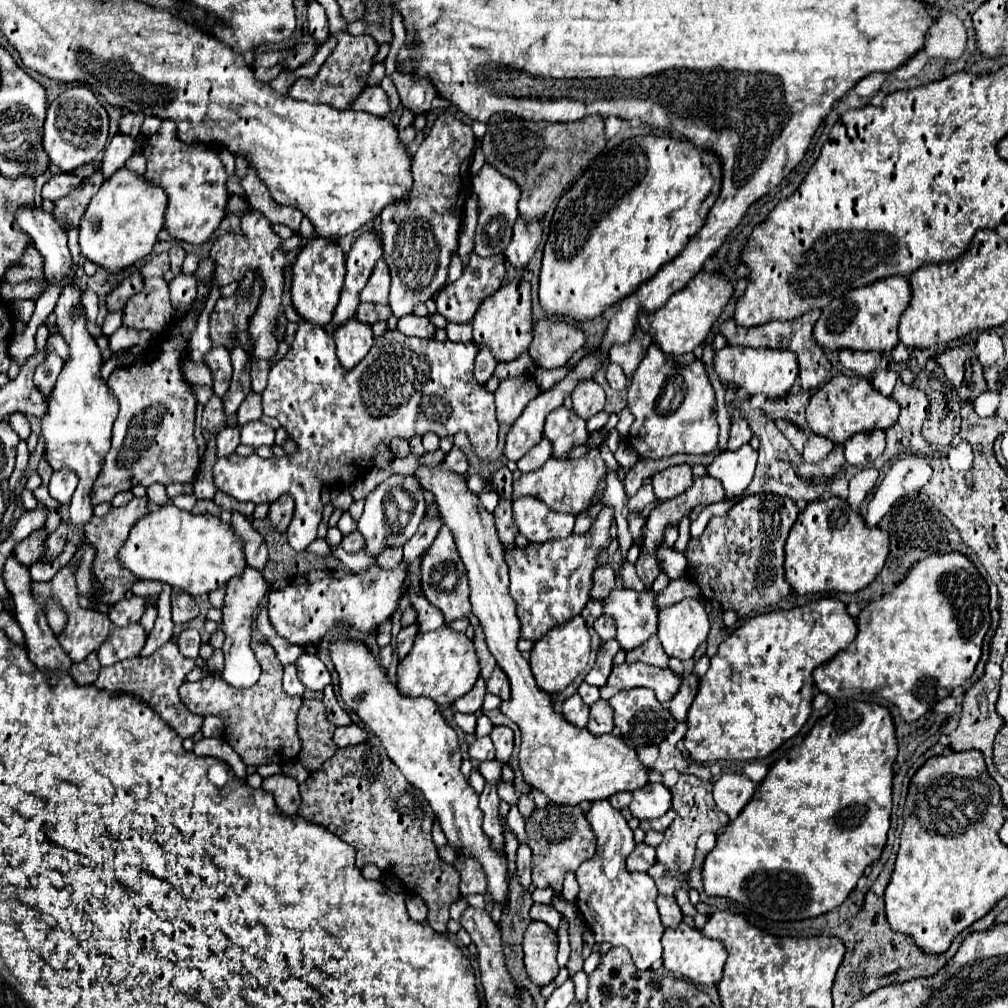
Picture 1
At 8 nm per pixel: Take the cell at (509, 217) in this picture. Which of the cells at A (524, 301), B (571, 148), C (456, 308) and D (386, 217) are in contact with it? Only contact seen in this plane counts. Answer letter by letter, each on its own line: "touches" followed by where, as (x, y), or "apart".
A: apart
B: touches (509, 179)
C: touches (487, 256)
D: touches (470, 183)

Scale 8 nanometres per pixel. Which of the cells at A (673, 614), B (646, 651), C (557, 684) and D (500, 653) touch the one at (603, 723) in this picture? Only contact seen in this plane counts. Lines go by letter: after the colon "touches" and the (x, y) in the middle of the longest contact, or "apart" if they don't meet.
A: apart
B: apart
C: apart
D: touches (595, 734)

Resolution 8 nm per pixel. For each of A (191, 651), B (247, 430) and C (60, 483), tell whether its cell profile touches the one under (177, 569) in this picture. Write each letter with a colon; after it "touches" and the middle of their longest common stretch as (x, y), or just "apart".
A: apart
B: apart
C: apart

